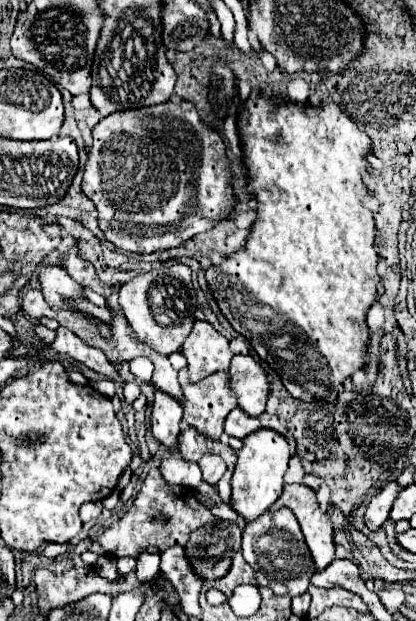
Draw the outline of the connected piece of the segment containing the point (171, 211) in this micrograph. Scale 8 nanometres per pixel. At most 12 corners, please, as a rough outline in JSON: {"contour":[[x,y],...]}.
{"contour":[[195,104],[109,114],[83,192],[151,254],[227,220],[221,134]]}

